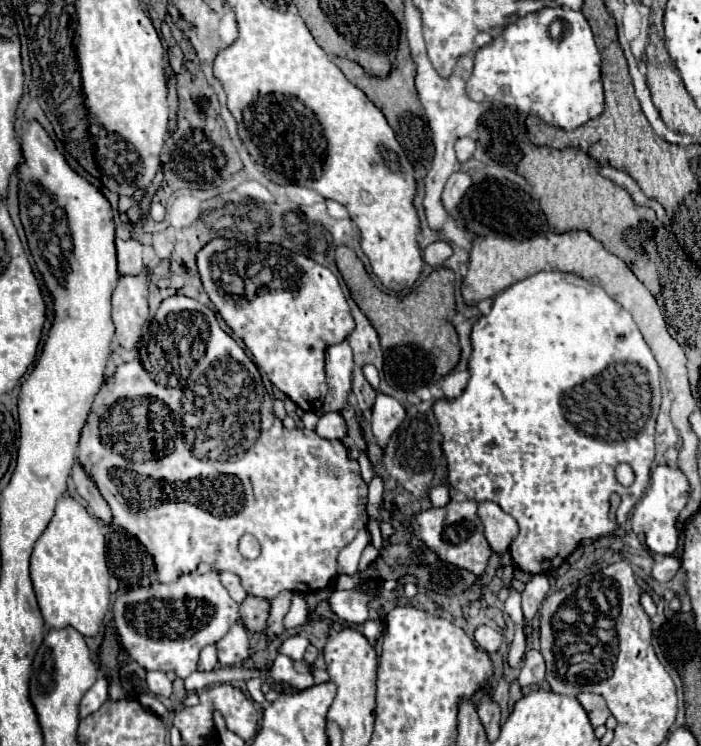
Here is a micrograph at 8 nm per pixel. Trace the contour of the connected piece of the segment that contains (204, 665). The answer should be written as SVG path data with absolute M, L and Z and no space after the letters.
M207 645L201 651L201 659L199 659L199 671L213 671L217 667L217 647L215 645Z

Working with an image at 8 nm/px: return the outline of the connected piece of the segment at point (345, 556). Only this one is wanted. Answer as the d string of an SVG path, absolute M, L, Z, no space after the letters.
M361 529L357 533L357 537L347 547L341 549L341 553L339 553L339 573L347 573L347 575L355 573L357 571L357 565L359 565L359 557L361 557L363 549L369 543L371 543L369 529Z

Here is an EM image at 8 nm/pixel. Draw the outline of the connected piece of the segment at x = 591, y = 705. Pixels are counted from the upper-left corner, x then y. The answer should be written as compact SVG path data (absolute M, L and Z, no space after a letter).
M579 693L577 699L579 699L579 703L583 705L583 709L587 711L593 727L603 725L603 723L607 721L607 717L611 715L609 709L607 709L605 699L603 699L601 695L595 695L595 693Z

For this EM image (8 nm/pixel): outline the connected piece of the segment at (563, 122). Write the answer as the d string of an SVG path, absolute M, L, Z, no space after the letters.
M547 7L529 13L505 27L503 33L487 47L475 53L473 75L467 83L467 93L475 101L501 101L504 106L524 115L539 115L545 123L561 129L575 129L603 113L601 85L601 53L595 45L591 27L581 11Z

